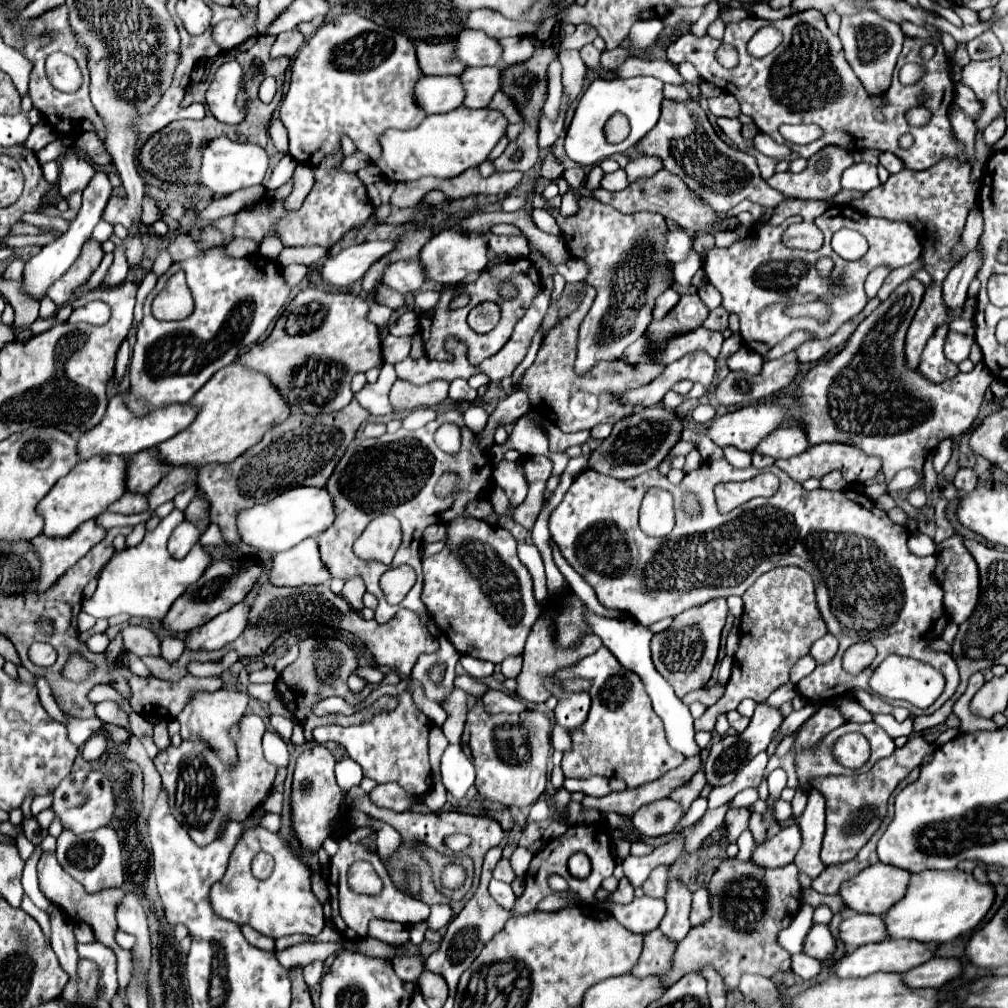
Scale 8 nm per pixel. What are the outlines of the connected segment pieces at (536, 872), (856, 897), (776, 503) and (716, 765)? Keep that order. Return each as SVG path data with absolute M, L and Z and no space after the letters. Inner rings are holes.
M603 823L569 827L569 831L567 831L565 835L561 835L561 837L549 841L539 853L535 853L535 857L533 857L533 861L531 861L531 865L529 865L529 871L527 871L527 875L525 875L525 885L527 885L527 887L525 887L525 893L523 893L523 897L516 899L511 913L513 913L513 915L527 915L527 913L531 913L531 911L537 909L537 905L539 905L541 899L553 895L553 889L549 887L547 879L549 879L549 875L555 875L555 873L569 881L569 893L575 893L583 903L593 903L593 901L595 901L593 893L601 887L601 881L603 881L603 879L607 879L607 877L613 875L613 869L615 869L615 859L613 859L613 855L611 855L611 835L609 835L609 831L607 831L607 827L605 827ZM579 851L583 851L583 853L591 859L591 865L593 865L591 875L589 875L587 879L583 879L583 881L571 877L571 873L567 871L567 861L569 861L569 857L575 855L575 853L579 853Z
M875 863L861 871L855 879L841 885L839 895L847 909L857 913L885 915L903 895L911 883L911 873L895 865Z
M725 457L703 463L703 467L687 473L683 477L683 481L679 483L679 487L671 485L659 469L651 469L651 471L637 475L635 479L627 479L627 481L611 479L607 475L599 475L593 469L585 469L573 481L573 485L565 493L563 501L551 511L549 533L551 533L551 539L557 543L561 555L595 589L595 593L603 605L607 605L611 609L625 611L635 621L639 621L643 625L653 625L665 617L675 617L675 615L683 613L685 609L707 603L709 599L743 595L751 587L751 583L755 583L755 579L759 575L763 575L771 569L787 567L787 565L797 565L797 567L805 569L815 581L817 607L825 619L825 625L827 625L829 633L833 633L839 641L839 651L835 655L835 661L827 663L823 667L815 667L813 673L809 673L807 677L803 677L797 683L801 697L805 697L807 701L825 701L823 698L837 700L851 689L869 689L867 687L869 673L891 653L923 661L923 663L935 667L937 671L941 671L945 677L945 691L935 701L935 705L931 705L927 709L913 709L911 707L909 709L911 715L929 715L929 713L937 711L955 693L955 689L959 685L959 669L957 669L957 663L953 661L953 657L945 651L931 649L933 641L937 641L943 635L943 631L949 623L947 615L945 615L945 607L943 607L943 589L939 587L939 583L935 579L937 557L913 555L907 547L909 533L901 525L893 523L887 517L887 513L877 509L867 495L863 495L855 489L805 491L797 481L793 481L789 475L785 475L785 471L779 471L775 465L769 469L761 469L761 471L755 469L753 465L747 469L737 469ZM763 471L771 471L781 479L779 491L773 497L751 499L751 501L743 503L741 507L729 511L727 515L721 515L717 511L715 495L713 495L713 487L717 483L751 479ZM653 487L665 489L673 497L679 497L679 501L675 503L675 515L677 515L675 529L671 531L671 535L667 535L663 539L645 539L643 531L637 525L637 513L639 513L641 499ZM683 491L695 491L699 495L701 517L695 521L687 519L681 511ZM857 641L869 641L877 649L877 657L859 675L849 675L841 665L841 657Z
M761 703L761 705L757 705L757 709L751 717L751 723L743 733L731 733L731 735L725 735L723 739L719 739L717 743L713 743L709 749L707 761L703 763L707 785L711 785L711 787L729 785L735 779L739 769L743 769L759 751L767 749L767 745L771 743L773 731L781 725L781 721L783 721L783 715L779 709L773 709L773 707L767 707Z

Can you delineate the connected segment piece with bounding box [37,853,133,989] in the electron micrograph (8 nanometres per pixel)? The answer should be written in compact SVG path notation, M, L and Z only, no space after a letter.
M43 853L39 863L37 863L37 873L39 873L39 889L41 893L53 903L57 905L67 917L69 921L77 923L87 923L93 933L95 933L95 941L107 945L109 949L113 949L113 953L117 955L117 973L119 973L119 989L125 989L131 981L131 951L123 949L117 945L115 941L115 933L117 933L117 921L115 921L115 907L119 903L119 899L123 897L123 889L103 889L99 893L87 893L85 887L81 883L77 883L75 879L71 879L71 875L67 875L67 871L59 865L59 861L55 859L55 853Z

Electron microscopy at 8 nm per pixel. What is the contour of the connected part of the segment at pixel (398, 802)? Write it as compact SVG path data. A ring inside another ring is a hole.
M381 783L369 793L371 801L379 807L391 809L391 811L407 811L413 805L411 795L407 795L397 783Z

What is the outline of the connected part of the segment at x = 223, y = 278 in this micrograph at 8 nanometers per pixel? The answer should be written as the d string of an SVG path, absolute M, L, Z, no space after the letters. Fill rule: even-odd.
M225 249L207 251L207 255L203 255L199 259L187 259L187 263L173 265L157 281L153 291L145 299L145 307L143 307L145 315L143 315L143 323L137 331L137 347L133 347L131 363L129 363L129 377L131 377L129 407L135 413L145 413L153 407L191 399L211 379L211 375L215 375L219 369L233 363L245 347L257 343L257 339L267 331L269 323L281 315L281 309L283 309L289 293L291 293L291 289L285 285L281 273L273 261L265 261L265 259L249 261L247 257L231 259L225 255ZM181 267L187 273L187 285L195 299L195 311L191 317L187 317L183 321L159 321L153 317L151 303L154 297L163 290L169 277L175 271L179 271Z

